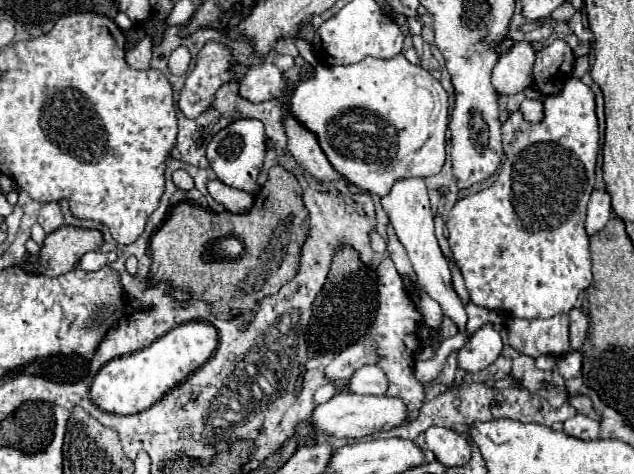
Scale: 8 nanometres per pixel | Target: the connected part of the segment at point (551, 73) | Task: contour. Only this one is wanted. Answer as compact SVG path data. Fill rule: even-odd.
M554 40L536 54L534 88L542 94L558 94L562 84L570 78L574 66L572 48L564 40Z

